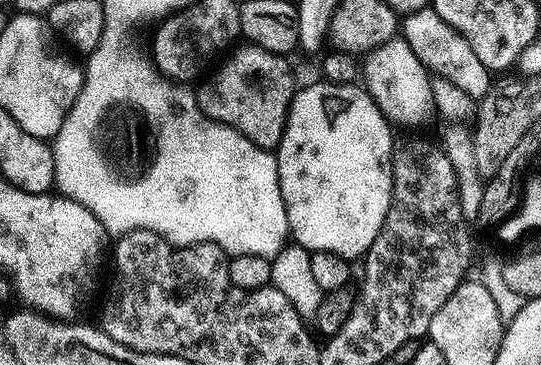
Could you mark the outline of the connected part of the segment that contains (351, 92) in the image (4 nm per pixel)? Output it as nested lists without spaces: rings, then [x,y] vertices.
[[[320,83],[321,84],[309,84],[306,88],[298,87],[296,91],[294,91],[293,101],[289,107],[287,122],[283,130],[283,138],[278,142],[275,149],[277,173],[279,174],[279,190],[281,191],[283,206],[287,214],[289,234],[296,243],[302,244],[304,248],[308,248],[310,253],[330,252],[331,254],[339,254],[344,260],[353,262],[356,261],[356,256],[357,259],[364,257],[365,253],[369,251],[371,242],[375,242],[375,238],[387,218],[387,210],[391,206],[391,194],[393,193],[392,158],[395,151],[393,132],[389,129],[389,127],[391,127],[391,121],[379,110],[379,106],[370,98],[369,93],[365,91],[360,83]]]

